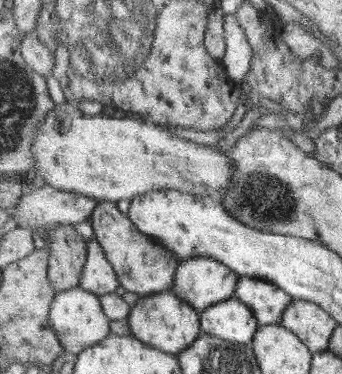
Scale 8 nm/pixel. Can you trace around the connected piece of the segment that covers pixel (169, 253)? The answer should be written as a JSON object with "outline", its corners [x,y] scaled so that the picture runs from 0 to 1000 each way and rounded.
{"outline":[[[292,540],[272,564],[266,602],[281,639],[351,741],[354,762],[406,794],[503,775],[526,693],[509,671],[471,658],[439,628],[392,602],[374,570],[357,570],[339,540]]]}

